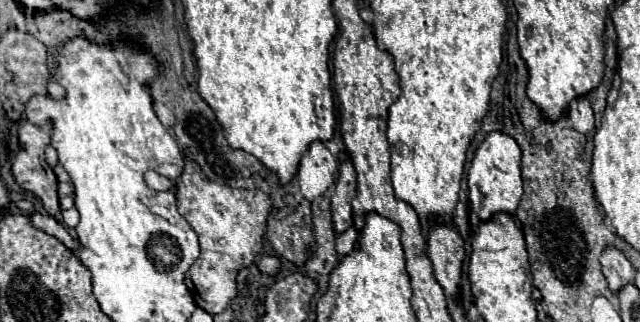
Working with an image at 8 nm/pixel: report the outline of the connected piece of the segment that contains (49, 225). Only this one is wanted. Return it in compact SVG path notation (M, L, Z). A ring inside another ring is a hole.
M26 214L26 216L30 216L32 218L32 222L34 222L34 226L36 228L40 228L40 230L44 230L46 234L50 234L50 236L56 236L62 244L66 244L70 250L78 250L80 248L80 244L66 232L66 228L62 226L62 224L58 224L50 214Z

